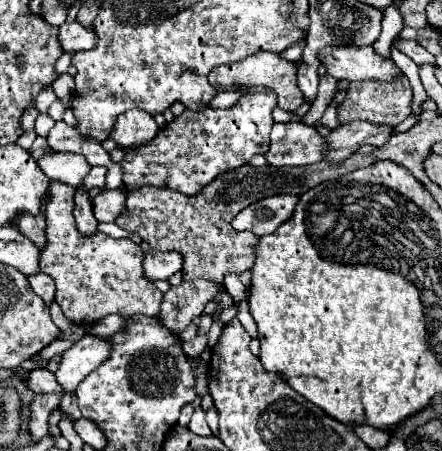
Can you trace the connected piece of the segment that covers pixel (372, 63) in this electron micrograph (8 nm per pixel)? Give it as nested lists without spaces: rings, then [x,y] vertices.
[[[325,46],[317,58],[337,80],[395,80],[401,74],[391,58],[377,56],[371,46]]]

